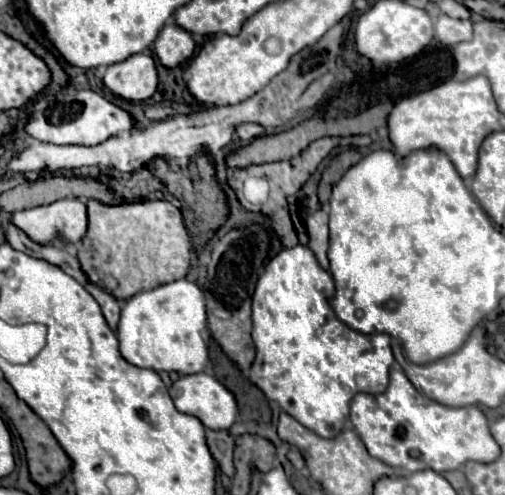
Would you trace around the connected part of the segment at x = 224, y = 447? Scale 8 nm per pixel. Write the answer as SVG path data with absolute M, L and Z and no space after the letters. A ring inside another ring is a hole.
M205 431L205 441L207 447L215 459L215 465L221 469L221 473L225 473L227 477L233 477L235 469L233 469L233 447L235 447L235 439L229 431Z

